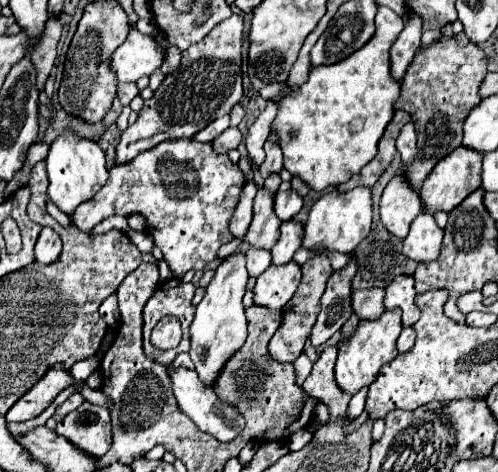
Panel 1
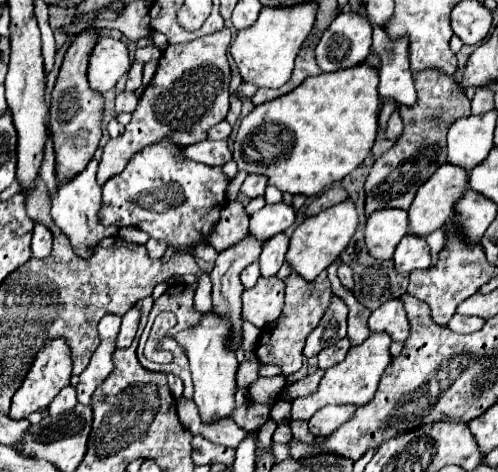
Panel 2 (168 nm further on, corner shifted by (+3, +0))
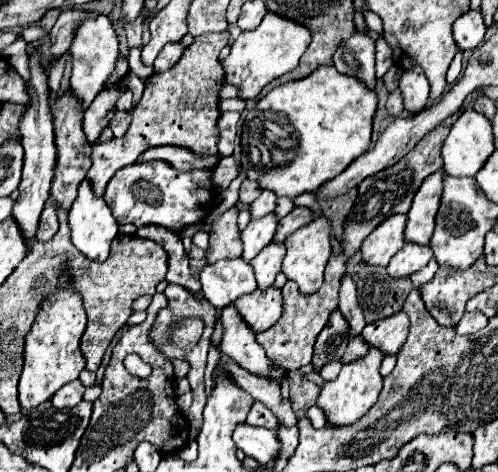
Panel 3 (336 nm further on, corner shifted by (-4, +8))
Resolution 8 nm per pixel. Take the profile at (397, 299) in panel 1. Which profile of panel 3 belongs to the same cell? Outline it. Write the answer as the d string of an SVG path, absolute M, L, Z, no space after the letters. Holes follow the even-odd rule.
M399 312L395 316L389 316L389 320L379 320L379 324L367 324L361 332L361 338L381 350L385 356L389 354L397 354L401 350L401 346L405 344L409 332L409 324L407 324L407 314Z

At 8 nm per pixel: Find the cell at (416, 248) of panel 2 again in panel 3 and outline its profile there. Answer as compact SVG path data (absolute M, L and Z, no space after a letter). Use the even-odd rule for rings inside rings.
M405 244L389 262L387 274L391 278L407 278L425 268L431 258L431 248L419 244Z

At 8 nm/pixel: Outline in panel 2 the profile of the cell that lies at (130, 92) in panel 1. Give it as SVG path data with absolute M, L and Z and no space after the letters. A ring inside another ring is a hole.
M134 60L132 68L130 68L130 72L128 72L126 92L136 92L136 90L142 86L142 68L144 68L144 64L140 64L140 62Z

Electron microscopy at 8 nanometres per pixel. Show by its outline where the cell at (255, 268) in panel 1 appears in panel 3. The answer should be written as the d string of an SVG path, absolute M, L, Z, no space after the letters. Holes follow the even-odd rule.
M241 258L219 260L201 270L201 284L205 300L215 310L223 310L255 290L255 276L251 274L251 264Z

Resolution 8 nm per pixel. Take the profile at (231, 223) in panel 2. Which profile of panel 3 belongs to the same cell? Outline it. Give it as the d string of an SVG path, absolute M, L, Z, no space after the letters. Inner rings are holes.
M237 208L227 210L209 234L209 248L207 248L207 264L215 264L223 258L239 258L243 246L239 244L239 230L237 230Z

